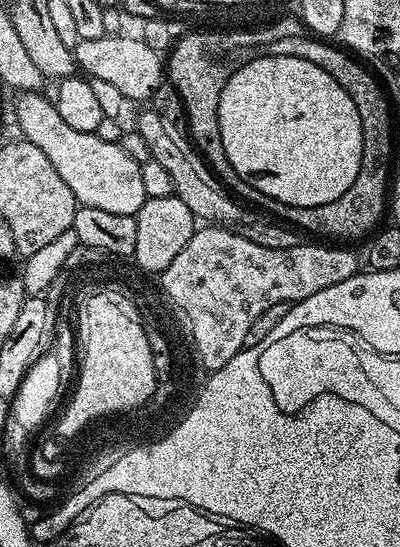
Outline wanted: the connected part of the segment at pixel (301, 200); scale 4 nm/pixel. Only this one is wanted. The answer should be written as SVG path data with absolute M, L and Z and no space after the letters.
M262 54L257 60L249 59L247 62L241 63L240 67L230 74L229 81L222 90L221 102L218 103L218 121L221 126L222 146L226 150L226 158L230 162L230 166L234 166L237 175L255 189L262 190L262 194L283 204L317 208L326 202L334 202L339 196L346 194L346 190L350 190L350 186L360 173L362 118L358 118L358 106L354 106L354 102L350 102L350 94L346 94L346 90L342 90L342 86L338 86L338 82L334 82L334 78L330 78L330 74L326 74L326 70L322 70L314 62L306 62L306 58Z

